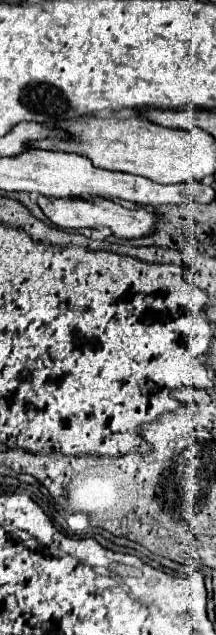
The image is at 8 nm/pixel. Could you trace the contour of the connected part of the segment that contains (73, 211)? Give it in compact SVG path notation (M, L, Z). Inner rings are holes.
M38 195L38 205L44 211L44 215L64 229L82 229L82 227L96 227L106 225L114 231L116 237L122 239L134 239L144 237L152 233L152 225L156 223L156 215L146 209L126 209L120 203L114 203L112 199L48 199L44 195Z

